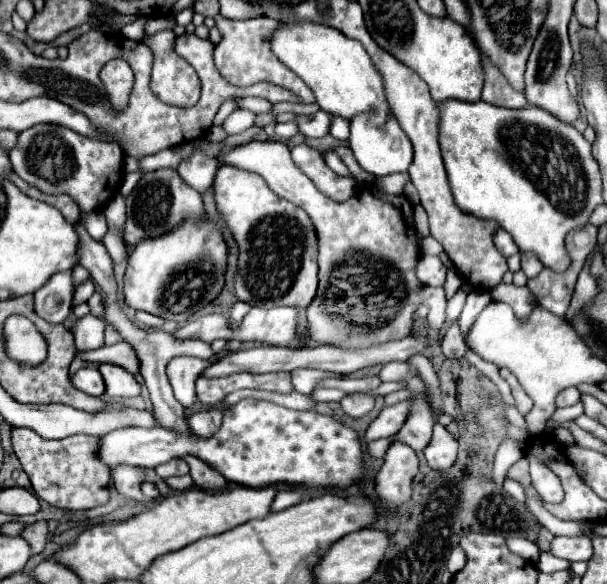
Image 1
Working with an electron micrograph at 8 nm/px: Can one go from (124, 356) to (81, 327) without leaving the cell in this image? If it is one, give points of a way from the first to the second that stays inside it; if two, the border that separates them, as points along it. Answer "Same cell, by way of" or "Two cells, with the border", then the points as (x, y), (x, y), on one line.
Two cells, with the border (77, 352), (94, 351), (96, 350), (96, 348), (100, 348), (101, 345), (104, 345), (107, 342)

